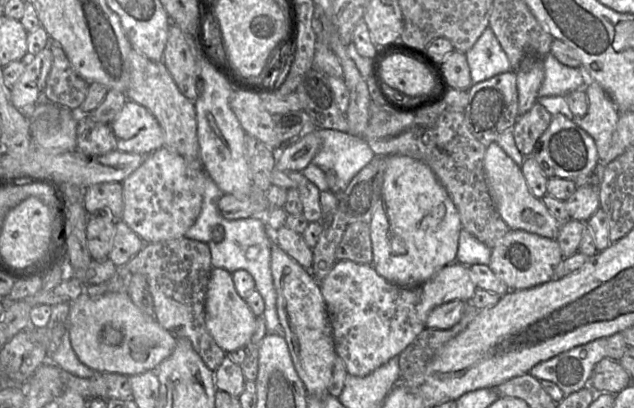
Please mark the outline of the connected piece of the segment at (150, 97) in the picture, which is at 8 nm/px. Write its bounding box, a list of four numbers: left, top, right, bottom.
[126,49,199,160]

